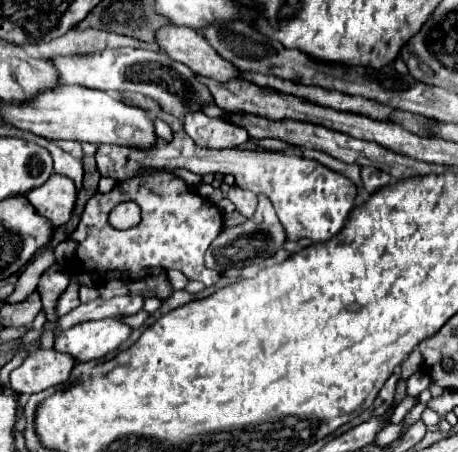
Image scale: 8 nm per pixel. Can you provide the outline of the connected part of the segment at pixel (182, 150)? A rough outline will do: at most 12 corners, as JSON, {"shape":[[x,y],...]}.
{"shape":[[183,130],[153,148],[97,144],[97,170],[233,174],[271,200],[289,240],[325,242],[355,184],[317,160],[199,148]]}

